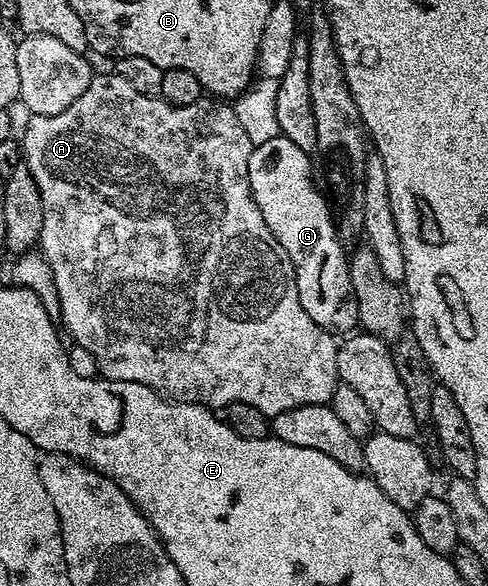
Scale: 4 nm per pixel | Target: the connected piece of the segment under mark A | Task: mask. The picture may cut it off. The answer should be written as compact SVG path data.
M108 73L108 75L96 74L92 78L91 84L85 89L85 93L81 93L81 97L77 97L77 101L73 101L73 105L69 105L69 109L52 115L31 115L28 120L27 128L24 129L23 135L21 134L21 159L29 169L29 173L33 173L33 181L37 181L37 189L41 193L43 224L41 225L38 246L47 259L49 269L53 273L53 281L57 287L57 297L59 298L57 315L61 323L61 318L63 318L64 324L62 323L62 326L65 331L65 326L67 326L68 333L75 338L73 340L74 346L89 349L89 353L93 353L93 357L99 366L99 375L102 378L112 379L113 381L137 381L141 385L149 385L160 395L173 399L176 403L200 403L202 407L212 409L225 409L231 403L248 403L257 409L261 409L261 413L265 413L268 417L280 415L285 413L285 409L293 409L301 405L330 404L335 387L341 382L337 369L339 343L332 332L325 330L321 325L317 325L317 321L313 321L313 317L309 317L309 313L305 313L305 309L301 309L301 297L297 297L297 281L295 280L293 261L289 261L289 253L285 253L281 241L277 241L277 237L273 237L273 233L265 225L265 217L261 217L261 209L257 209L257 201L253 201L251 196L247 166L251 156L252 143L248 134L242 129L235 108L230 102L220 101L215 97L204 97L197 100L193 105L174 107L172 103L166 103L165 100L156 96L137 93L137 89L133 89L133 85L129 85L129 81L125 81L125 77L114 73Z

